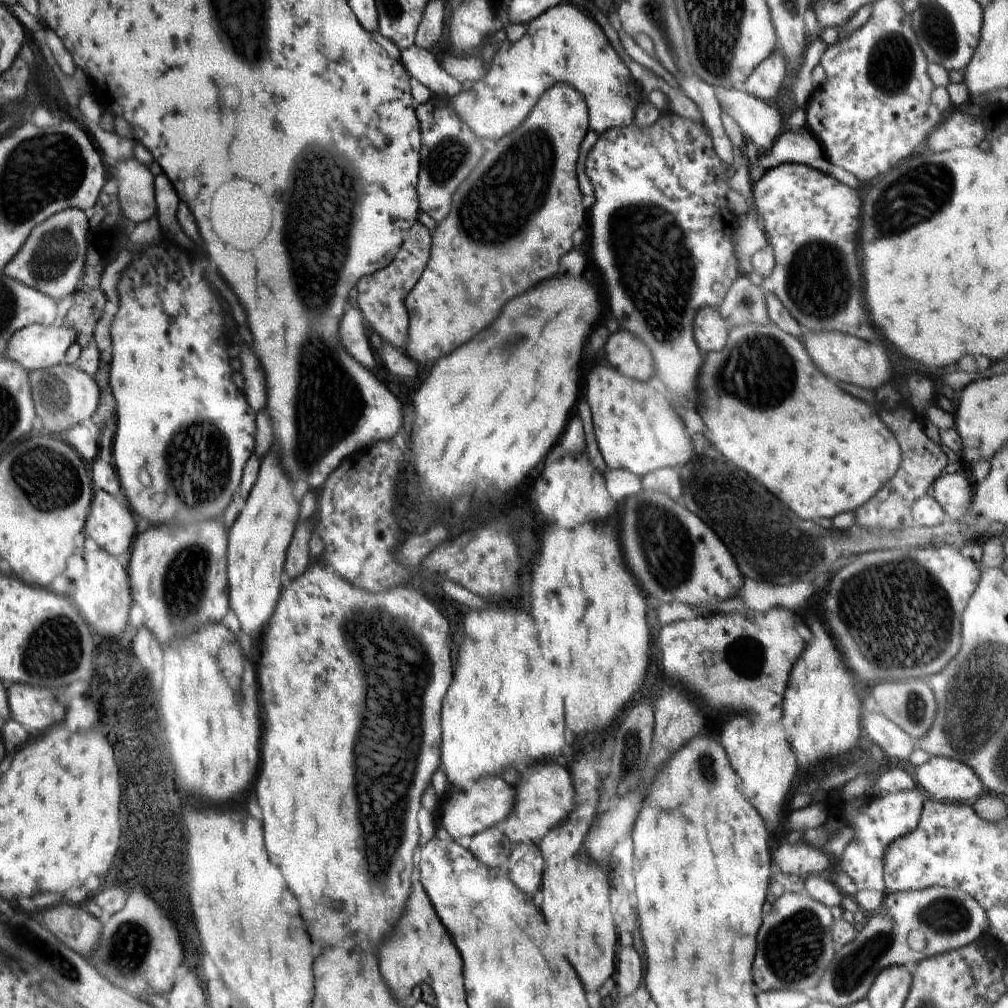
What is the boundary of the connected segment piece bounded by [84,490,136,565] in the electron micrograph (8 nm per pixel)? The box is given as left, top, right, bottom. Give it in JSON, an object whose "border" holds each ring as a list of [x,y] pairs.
{"border":[[[96,490],[96,502],[92,502],[92,518],[84,528],[86,536],[96,538],[103,550],[128,564],[136,524],[122,503],[104,490]]]}

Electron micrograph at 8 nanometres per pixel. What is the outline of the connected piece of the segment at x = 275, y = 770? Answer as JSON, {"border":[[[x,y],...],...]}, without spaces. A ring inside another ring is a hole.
{"border":[[[312,564],[308,566],[300,576],[296,576],[292,580],[292,586],[288,584],[286,590],[280,594],[280,600],[276,604],[276,610],[272,614],[272,620],[268,620],[268,626],[264,630],[264,636],[262,636],[262,680],[260,680],[260,698],[262,698],[262,708],[264,708],[264,714],[266,714],[266,732],[264,732],[264,746],[262,746],[262,762],[260,762],[260,772],[258,774],[258,780],[256,780],[256,798],[258,798],[258,804],[262,808],[262,828],[264,828],[264,842],[266,842],[266,852],[270,856],[270,862],[274,860],[274,864],[280,868],[284,880],[286,880],[286,886],[288,890],[296,896],[298,904],[300,904],[300,916],[304,920],[304,926],[306,930],[312,934],[312,938],[318,940],[318,944],[332,944],[336,948],[340,948],[342,954],[346,954],[352,948],[356,948],[356,938],[362,940],[362,938],[370,938],[372,940],[372,946],[378,946],[378,942],[384,938],[384,934],[390,930],[390,926],[395,925],[394,922],[398,920],[406,906],[406,900],[410,896],[412,890],[412,871],[416,869],[412,865],[412,854],[417,850],[418,840],[420,840],[418,826],[416,826],[416,816],[418,816],[418,810],[420,810],[420,800],[422,800],[422,794],[430,787],[432,775],[436,772],[437,768],[440,768],[440,706],[442,706],[442,698],[448,690],[448,686],[452,684],[452,664],[450,664],[450,646],[448,646],[448,622],[446,618],[422,596],[418,594],[414,589],[406,588],[406,586],[392,586],[388,588],[386,592],[381,590],[378,594],[372,594],[372,592],[366,592],[366,590],[360,590],[358,586],[352,586],[352,582],[344,582],[344,578],[340,578],[338,574],[332,574],[332,570],[328,570],[328,566],[320,566],[320,564]],[[344,638],[356,638],[352,640],[352,644],[346,644],[346,662],[344,662]],[[310,808],[314,812],[314,818],[316,822],[312,822],[310,826]]]}

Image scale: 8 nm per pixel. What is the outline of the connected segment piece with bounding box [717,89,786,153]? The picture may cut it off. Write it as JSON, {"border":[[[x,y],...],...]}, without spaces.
{"border":[[[727,89],[717,99],[741,128],[745,142],[752,141],[760,152],[767,153],[786,128],[776,106],[756,98],[746,90]]]}

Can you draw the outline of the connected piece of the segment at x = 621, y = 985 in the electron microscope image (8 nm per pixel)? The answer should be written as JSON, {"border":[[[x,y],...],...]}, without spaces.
{"border":[[[618,948],[620,954],[617,956],[617,968],[614,972],[617,995],[632,994],[644,976],[642,958],[634,948]]]}

